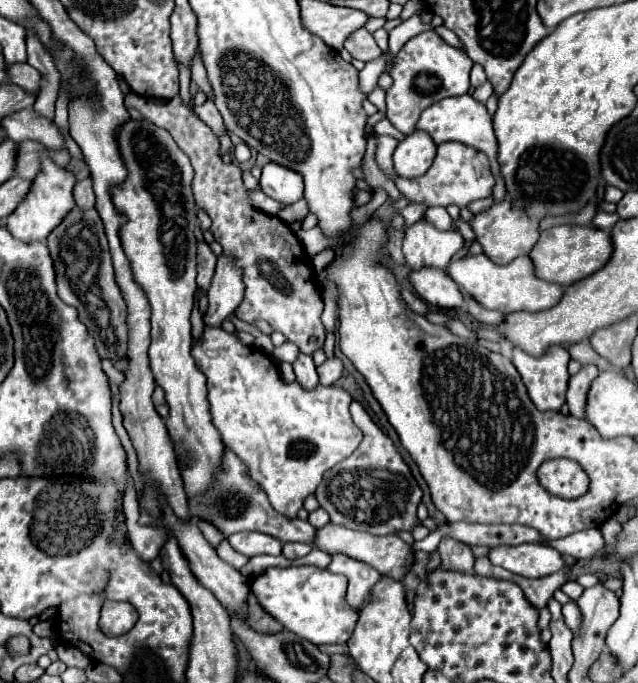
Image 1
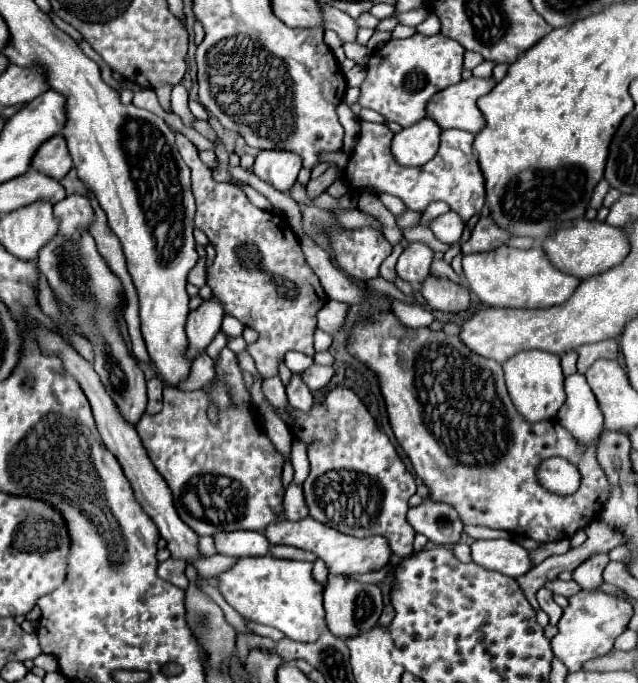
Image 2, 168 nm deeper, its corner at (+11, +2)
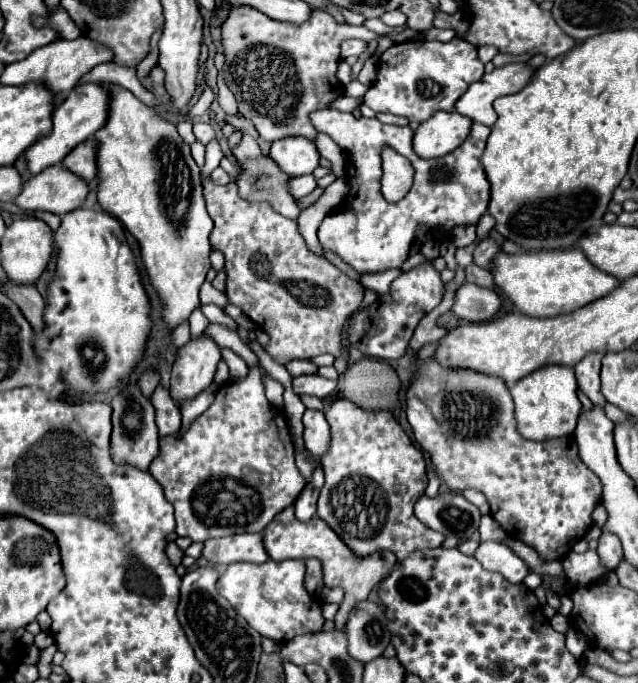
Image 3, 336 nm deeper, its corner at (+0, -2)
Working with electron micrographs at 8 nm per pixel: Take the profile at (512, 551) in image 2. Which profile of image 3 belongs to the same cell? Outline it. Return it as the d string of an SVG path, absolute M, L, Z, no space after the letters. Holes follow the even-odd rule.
M481 543L475 551L475 559L483 565L483 569L501 573L511 583L521 583L529 573L527 563L519 555L515 555L505 543Z

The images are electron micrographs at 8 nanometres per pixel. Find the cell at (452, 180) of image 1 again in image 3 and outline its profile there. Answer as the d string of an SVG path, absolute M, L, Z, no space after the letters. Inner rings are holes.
M321 109L315 111L311 115L311 123L319 133L329 135L341 149L345 149L349 153L349 197L347 197L347 209L341 213L329 213L323 223L319 225L319 241L325 249L337 253L345 263L349 263L355 271L359 273L381 273L387 269L397 269L401 267L401 263L407 259L409 255L409 245L415 237L415 227L419 223L429 225L431 229L441 229L443 233L449 233L453 227L457 225L477 225L477 221L481 219L481 215L487 211L489 207L489 199L491 199L491 191L489 191L489 181L487 175L483 171L481 165L481 155L485 151L485 143L489 137L489 127L483 127L479 123L473 123L469 137L465 139L465 143L461 147L457 147L453 153L439 157L439 159L419 159L415 155L415 151L411 149L411 129L409 127L397 127L397 125L383 125L377 119L355 119L351 113L343 113L337 109ZM383 147L391 147L395 149L399 155L407 157L415 169L415 173L421 173L421 187L415 187L415 177L413 177L413 187L409 189L409 193L405 195L405 199L401 199L399 203L389 203L385 201L385 197L381 195L381 151Z

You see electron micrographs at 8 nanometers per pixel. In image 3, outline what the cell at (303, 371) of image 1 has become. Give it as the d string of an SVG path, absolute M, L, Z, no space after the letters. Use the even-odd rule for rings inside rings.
M307 409L303 415L303 425L305 425L305 447L321 459L323 451L327 451L329 443L329 423L325 419L323 411Z

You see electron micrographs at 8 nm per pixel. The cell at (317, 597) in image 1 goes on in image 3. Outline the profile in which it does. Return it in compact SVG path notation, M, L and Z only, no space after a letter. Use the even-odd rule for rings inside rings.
M269 559L259 565L281 565L281 567L255 567L257 563L233 563L217 581L217 591L225 597L245 621L265 637L279 643L289 641L297 635L321 633L325 625L321 599L315 599L305 589L305 563L301 559L287 559L275 563Z

